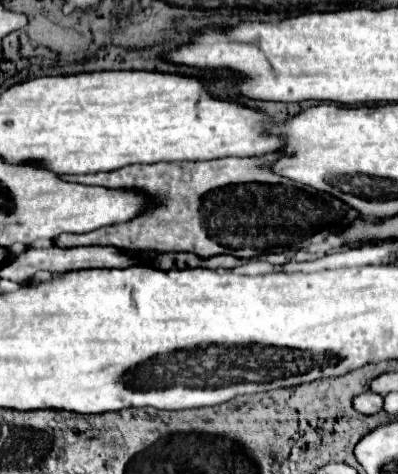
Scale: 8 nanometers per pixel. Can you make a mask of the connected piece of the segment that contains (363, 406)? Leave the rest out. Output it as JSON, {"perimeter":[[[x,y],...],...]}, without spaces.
{"perimeter":[[[364,392],[364,394],[358,394],[356,398],[352,398],[352,406],[362,414],[374,414],[374,412],[382,410],[382,396],[374,394],[374,392]]]}

